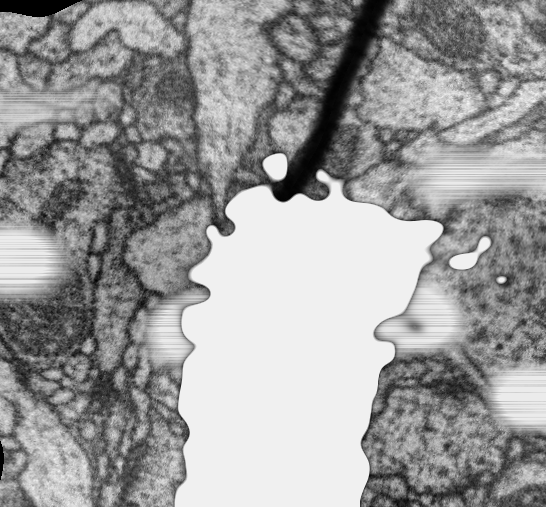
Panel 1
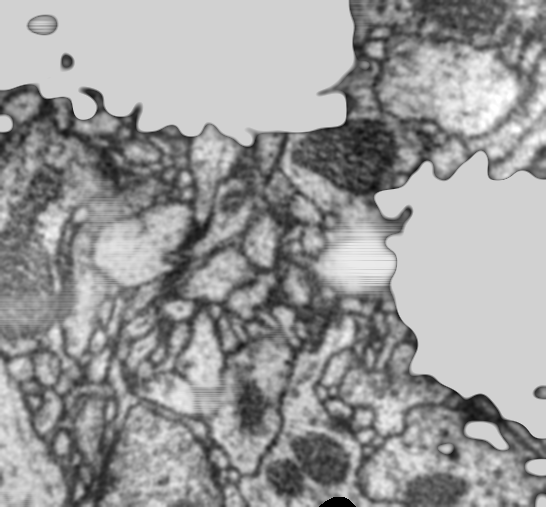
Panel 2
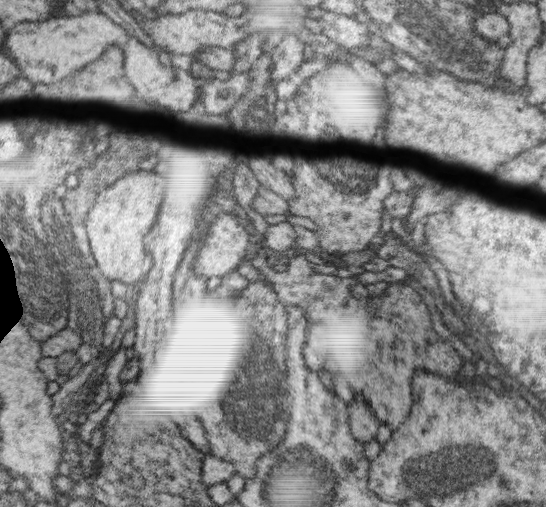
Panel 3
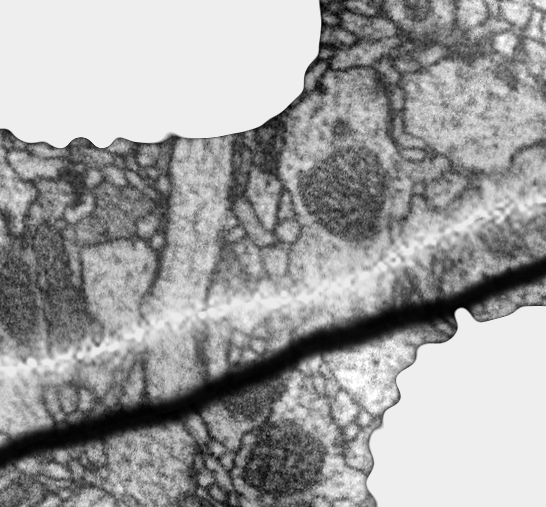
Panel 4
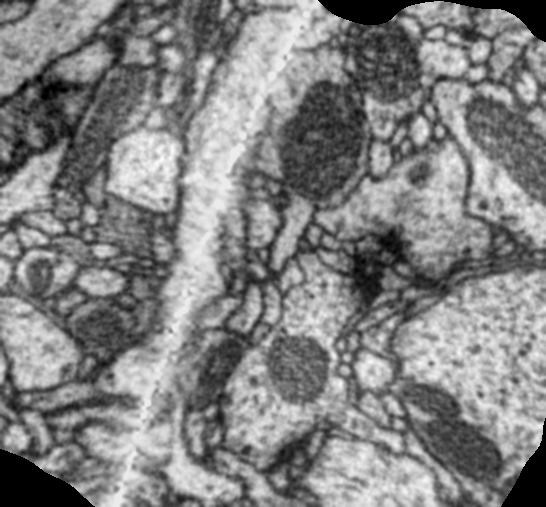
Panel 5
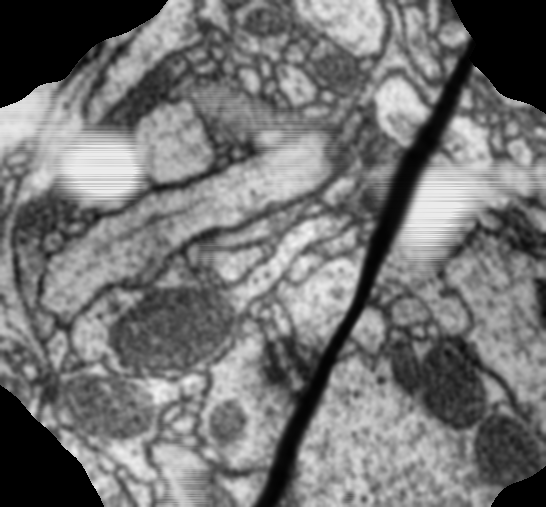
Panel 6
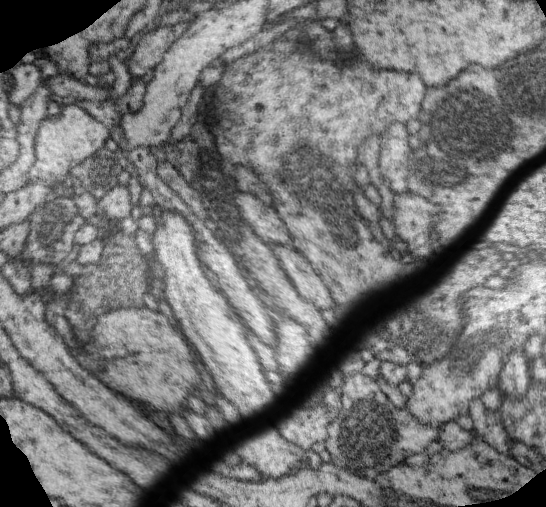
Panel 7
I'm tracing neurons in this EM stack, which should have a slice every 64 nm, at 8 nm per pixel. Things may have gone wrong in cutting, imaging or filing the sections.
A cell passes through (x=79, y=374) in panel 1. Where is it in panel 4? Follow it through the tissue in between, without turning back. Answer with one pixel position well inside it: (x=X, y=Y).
(x=68, y=397)

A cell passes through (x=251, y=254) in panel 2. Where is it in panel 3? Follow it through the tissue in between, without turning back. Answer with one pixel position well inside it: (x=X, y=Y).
(x=269, y=203)

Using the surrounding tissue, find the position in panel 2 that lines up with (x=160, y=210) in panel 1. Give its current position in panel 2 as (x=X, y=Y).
(x=143, y=206)

